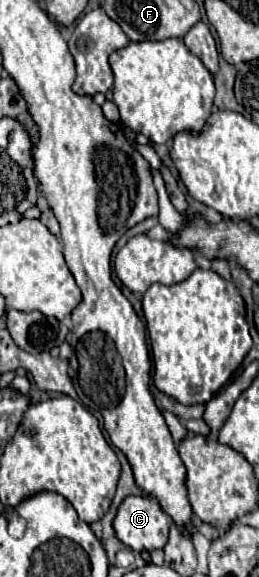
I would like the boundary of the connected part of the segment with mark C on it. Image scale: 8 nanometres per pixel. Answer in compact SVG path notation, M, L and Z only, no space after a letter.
M128 495L114 517L116 537L134 551L162 549L168 541L170 515L152 497Z

